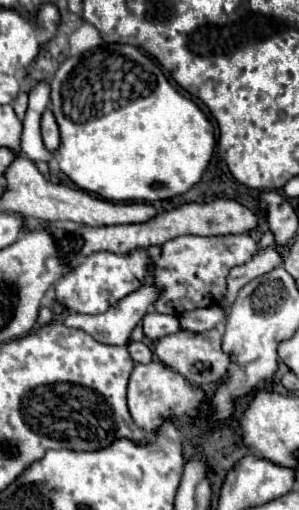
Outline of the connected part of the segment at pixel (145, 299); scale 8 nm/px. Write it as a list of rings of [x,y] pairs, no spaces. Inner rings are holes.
[[[147,280],[139,290],[131,292],[127,298],[123,298],[119,304],[111,306],[107,312],[93,314],[93,316],[87,316],[87,314],[69,314],[69,316],[63,318],[63,324],[69,326],[69,328],[81,328],[81,330],[85,330],[87,334],[91,334],[99,342],[105,342],[105,344],[111,344],[111,346],[123,346],[129,340],[133,328],[141,322],[141,318],[155,304],[155,300],[159,298],[159,294],[161,294],[159,286],[155,286],[153,280]]]

